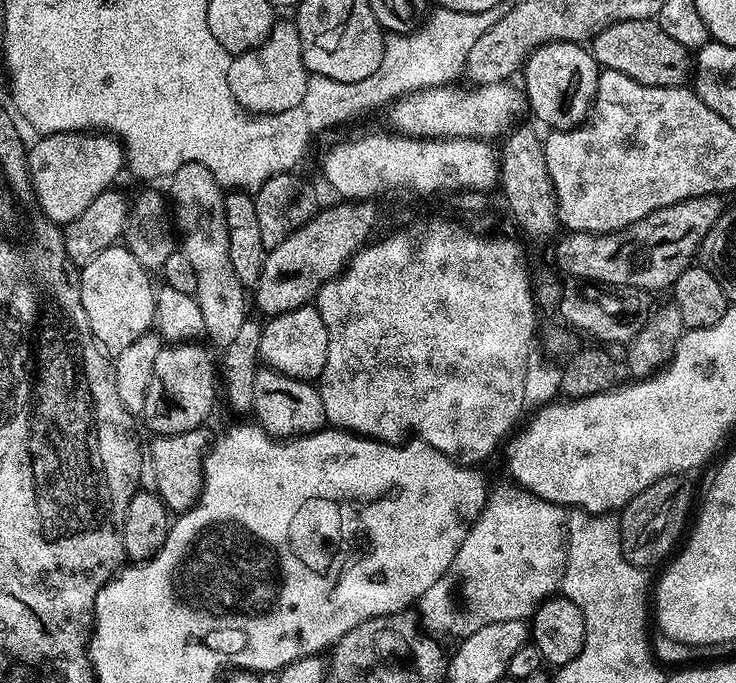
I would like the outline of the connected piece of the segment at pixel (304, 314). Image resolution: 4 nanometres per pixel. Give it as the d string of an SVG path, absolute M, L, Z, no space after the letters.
M315 306L295 308L286 314L267 317L260 329L260 359L275 372L295 380L319 381L328 357L326 322Z

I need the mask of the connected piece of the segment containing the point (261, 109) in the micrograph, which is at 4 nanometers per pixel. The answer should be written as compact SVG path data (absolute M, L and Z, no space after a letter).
M277 19L266 42L262 42L262 46L249 52L243 52L241 56L232 56L228 62L230 94L236 99L236 105L249 114L271 114L298 106L306 94L309 75L308 68L302 58L302 42L298 38L296 25L291 19Z

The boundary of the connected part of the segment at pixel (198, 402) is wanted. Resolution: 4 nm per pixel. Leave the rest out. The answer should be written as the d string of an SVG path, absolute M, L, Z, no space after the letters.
M185 342L161 347L158 358L154 358L152 381L146 394L146 406L142 419L148 423L148 428L156 436L173 436L186 430L194 430L205 423L204 419L212 412L212 407L218 400L218 368L212 365L212 356L203 348L200 342Z

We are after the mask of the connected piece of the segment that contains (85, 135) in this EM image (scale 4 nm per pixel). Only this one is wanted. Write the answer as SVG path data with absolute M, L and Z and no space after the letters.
M95 130L91 132L49 132L41 135L36 145L27 149L28 176L32 180L32 192L36 195L36 204L40 207L47 220L54 221L57 226L70 223L98 194L109 191L119 174L120 168L125 167L124 151L115 137L101 134Z

